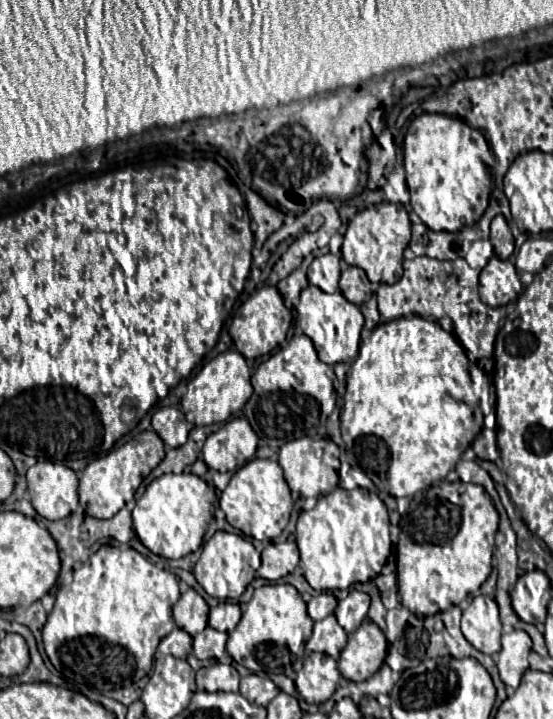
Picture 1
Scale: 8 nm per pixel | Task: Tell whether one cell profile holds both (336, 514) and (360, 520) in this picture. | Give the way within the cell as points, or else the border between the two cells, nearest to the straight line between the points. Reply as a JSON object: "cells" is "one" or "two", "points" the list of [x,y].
{"cells":"one","points":[[337,527]]}

